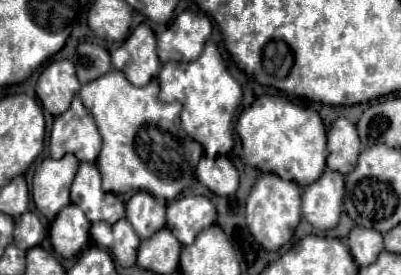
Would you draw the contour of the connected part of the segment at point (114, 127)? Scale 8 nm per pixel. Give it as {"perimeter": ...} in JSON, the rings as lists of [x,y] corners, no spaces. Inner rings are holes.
{"perimeter":[[[120,70],[106,72],[100,80],[92,80],[80,88],[78,96],[92,112],[104,140],[96,160],[102,174],[102,190],[114,194],[146,190],[156,198],[172,200],[190,184],[188,178],[196,172],[202,146],[180,126],[182,104],[162,102],[158,92],[158,80],[150,80],[146,86],[134,86]]]}

